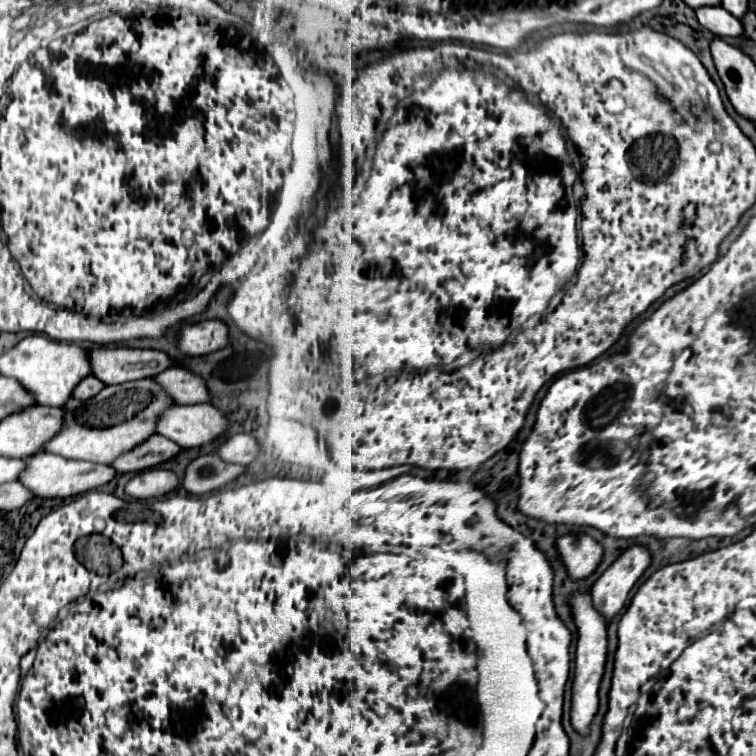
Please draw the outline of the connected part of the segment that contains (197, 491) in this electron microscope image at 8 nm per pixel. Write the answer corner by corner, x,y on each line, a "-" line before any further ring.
201,455
185,467
183,487
193,495
203,495
237,479
243,471
243,465
225,463
217,455

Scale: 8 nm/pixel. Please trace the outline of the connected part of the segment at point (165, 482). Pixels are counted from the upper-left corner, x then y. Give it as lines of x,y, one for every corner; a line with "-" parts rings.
145,469
135,473
125,485
125,493
135,499
153,499
169,493
179,483
177,475
165,469

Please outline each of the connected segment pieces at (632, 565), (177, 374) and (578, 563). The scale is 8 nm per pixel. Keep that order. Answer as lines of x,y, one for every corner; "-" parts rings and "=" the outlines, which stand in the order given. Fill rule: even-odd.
643,547
627,549
593,585
591,589
591,603
595,611
605,619
611,621
627,601
627,595
641,573
649,567
651,555
=
169,367
157,377
153,377
153,381
157,381
157,385
161,385
175,403
193,405
209,401
209,395
205,393
205,383
197,381
197,377
183,367
=
571,535
561,537
557,539
557,549
561,553
567,577
573,581
587,579
597,569
603,555
601,545
587,535
577,539

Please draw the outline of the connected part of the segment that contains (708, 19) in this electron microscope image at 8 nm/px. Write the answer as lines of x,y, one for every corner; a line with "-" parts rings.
701,7
695,9
695,15
699,25
717,37
737,37
743,33
739,19
723,7

